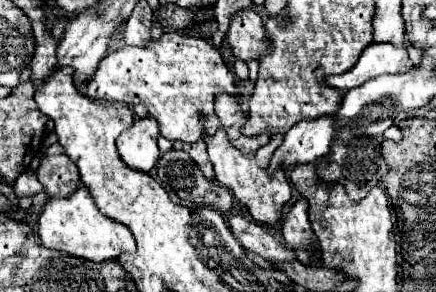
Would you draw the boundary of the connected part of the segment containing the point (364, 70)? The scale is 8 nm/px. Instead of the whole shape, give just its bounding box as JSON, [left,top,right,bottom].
[326,44,414,90]

